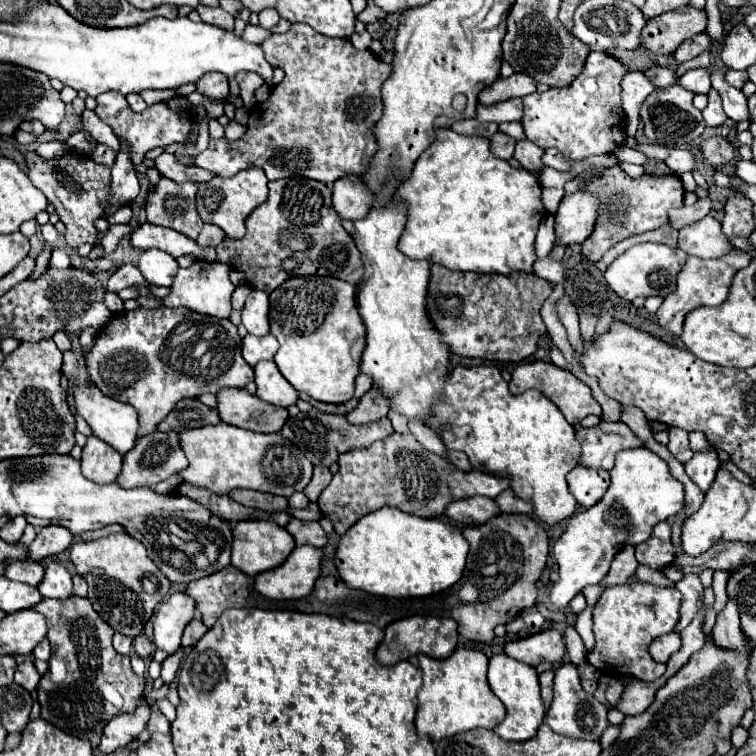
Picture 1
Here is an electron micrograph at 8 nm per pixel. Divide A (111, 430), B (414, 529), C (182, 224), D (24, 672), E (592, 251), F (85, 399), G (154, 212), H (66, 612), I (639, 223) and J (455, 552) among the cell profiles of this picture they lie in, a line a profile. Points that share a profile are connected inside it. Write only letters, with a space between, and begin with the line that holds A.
A F
B J
C G
D
E I
H

